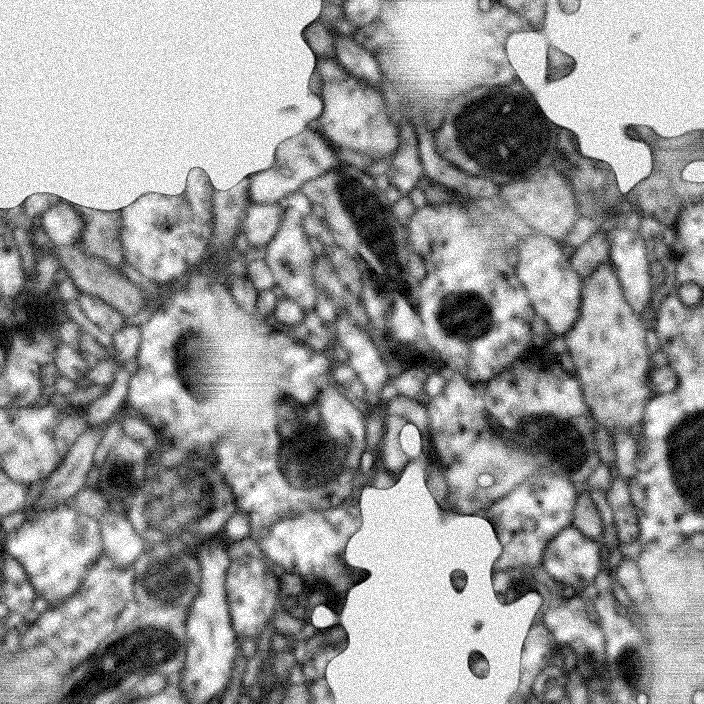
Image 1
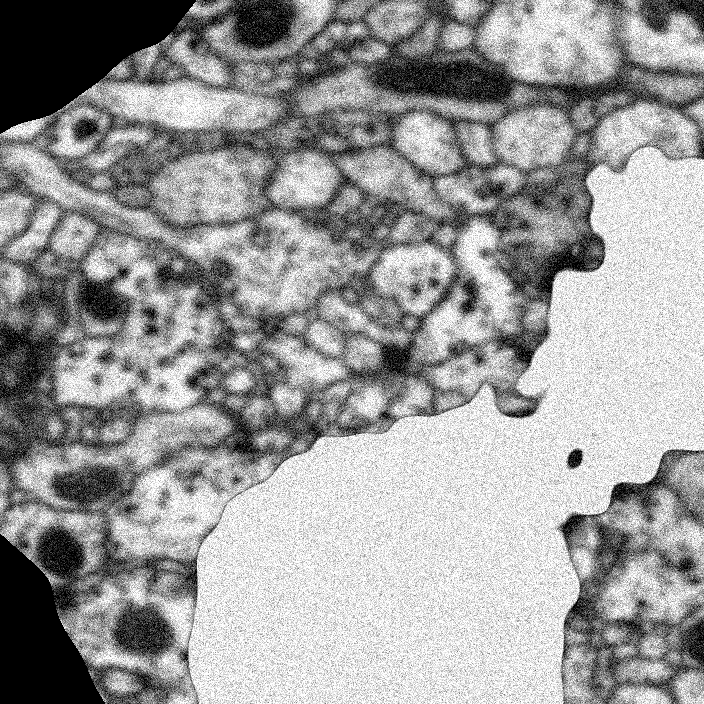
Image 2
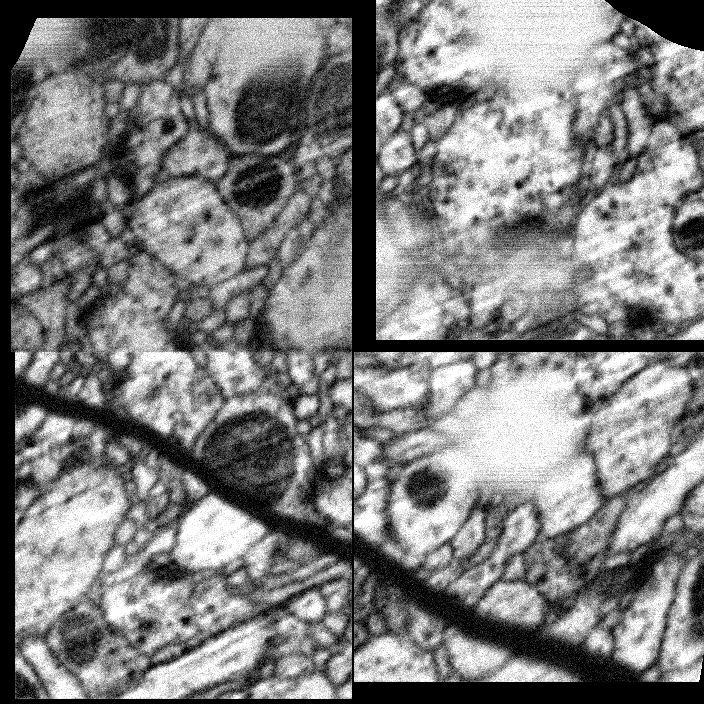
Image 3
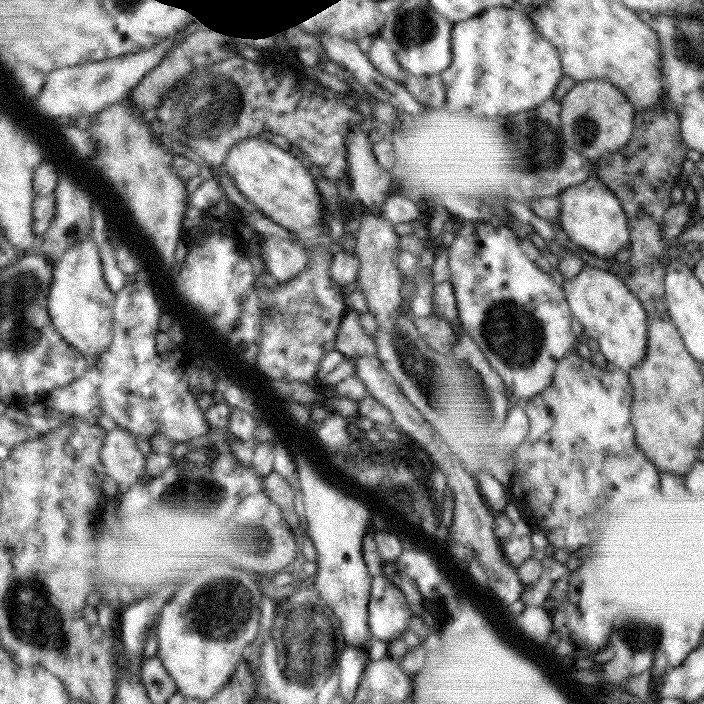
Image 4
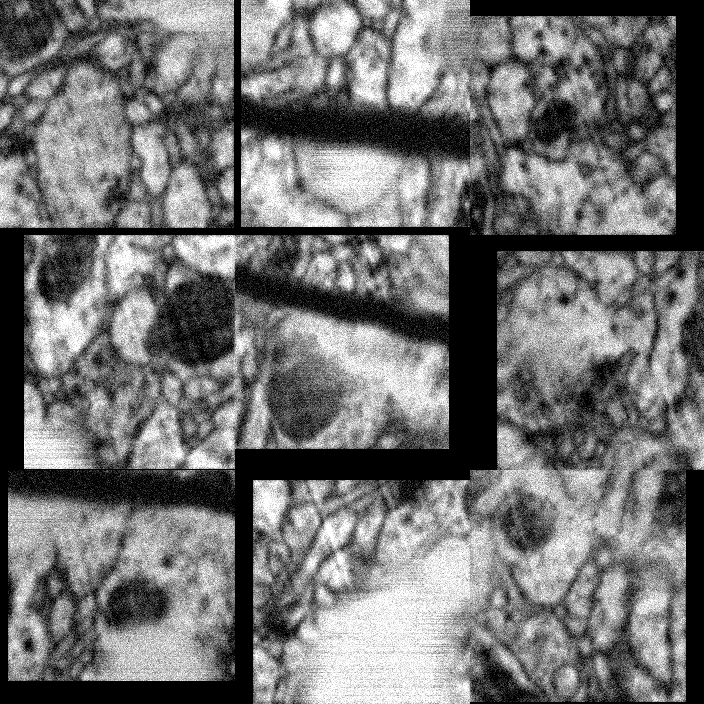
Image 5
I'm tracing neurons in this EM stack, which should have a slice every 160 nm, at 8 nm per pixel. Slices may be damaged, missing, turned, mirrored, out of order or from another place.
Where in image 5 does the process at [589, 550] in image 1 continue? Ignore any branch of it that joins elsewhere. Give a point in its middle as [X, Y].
[510, 96]

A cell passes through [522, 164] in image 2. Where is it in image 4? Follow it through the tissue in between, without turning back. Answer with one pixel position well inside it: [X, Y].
[597, 119]

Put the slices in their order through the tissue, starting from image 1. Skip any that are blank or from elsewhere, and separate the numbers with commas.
1, 5, 4, 3, 2

